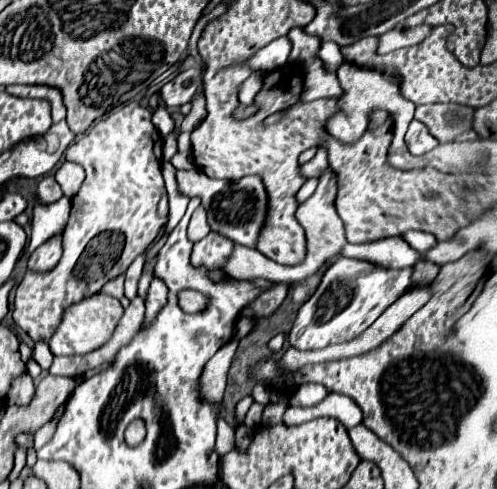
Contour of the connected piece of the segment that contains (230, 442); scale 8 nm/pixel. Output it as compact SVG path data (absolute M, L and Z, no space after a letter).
M221 417L217 421L216 435L215 450L218 454L224 455L235 448L235 429Z

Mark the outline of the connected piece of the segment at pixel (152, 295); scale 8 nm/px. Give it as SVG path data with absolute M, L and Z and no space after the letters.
M153 278L145 302L147 302L145 326L147 326L147 324L151 324L151 320L157 316L157 312L161 310L161 306L165 306L165 302L167 302L167 286L163 286L163 280L159 282L157 278Z

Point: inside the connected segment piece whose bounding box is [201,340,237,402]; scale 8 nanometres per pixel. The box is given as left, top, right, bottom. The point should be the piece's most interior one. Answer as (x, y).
(214, 379)

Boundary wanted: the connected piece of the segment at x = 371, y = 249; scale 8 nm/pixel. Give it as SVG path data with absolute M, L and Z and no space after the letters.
M383 238L369 244L345 244L341 254L349 258L369 260L387 268L411 268L413 248L403 238Z

